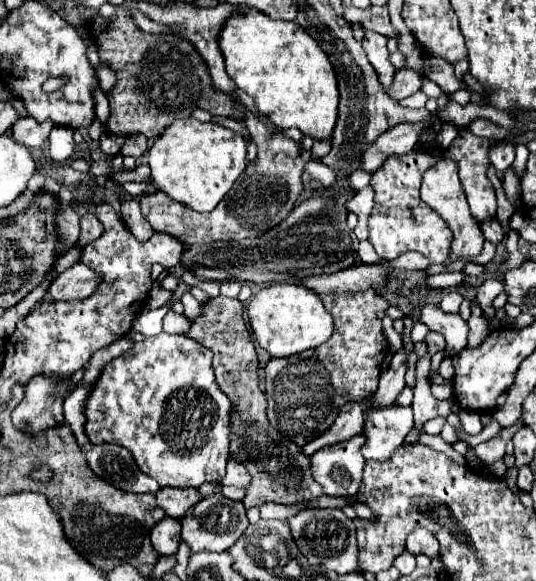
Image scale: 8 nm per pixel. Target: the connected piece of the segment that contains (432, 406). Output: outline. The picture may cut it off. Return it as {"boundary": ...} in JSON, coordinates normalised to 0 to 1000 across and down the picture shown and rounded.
{"boundary":[[[800,609],[782,616],[778,623],[778,664],[774,664],[774,685],[771,685],[771,709],[774,709],[774,737],[763,744],[759,757],[752,764],[774,764],[782,757],[782,744],[789,737],[789,730],[804,719],[834,719],[841,713],[841,695],[834,688],[812,688],[804,678],[804,664],[797,657],[797,644],[800,644]]]}

